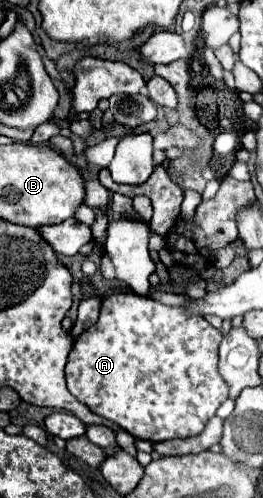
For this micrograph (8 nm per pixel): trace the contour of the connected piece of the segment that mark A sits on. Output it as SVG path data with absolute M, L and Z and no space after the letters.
M115 293L103 299L99 321L73 345L65 367L67 389L93 413L121 425L135 439L151 443L199 435L217 407L227 399L227 387L217 371L221 333L205 319L185 315L181 307L167 307L135 293Z

